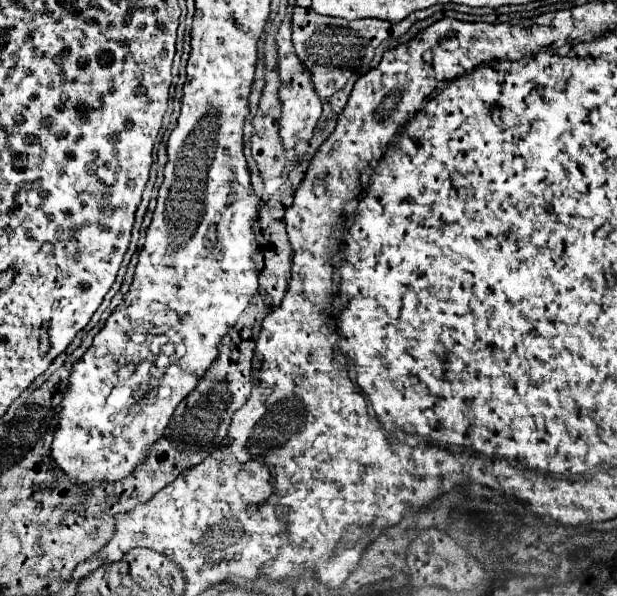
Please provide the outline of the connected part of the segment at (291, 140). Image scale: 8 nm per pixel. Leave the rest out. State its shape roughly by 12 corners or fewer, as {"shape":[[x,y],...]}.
{"shape":[[281,99],[285,149],[311,139],[319,99]]}

